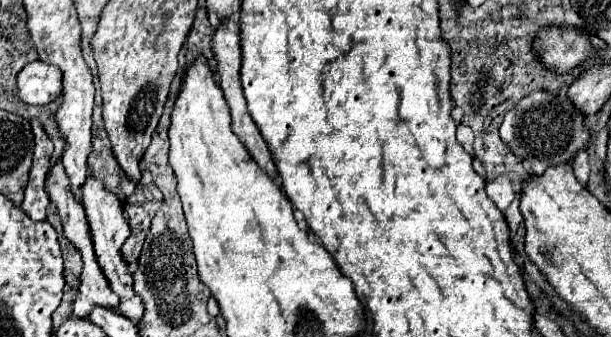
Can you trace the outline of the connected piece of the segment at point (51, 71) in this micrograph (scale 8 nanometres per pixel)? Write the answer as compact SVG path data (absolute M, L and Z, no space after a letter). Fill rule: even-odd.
M35 60L19 72L17 88L25 104L49 104L61 94L61 70Z

